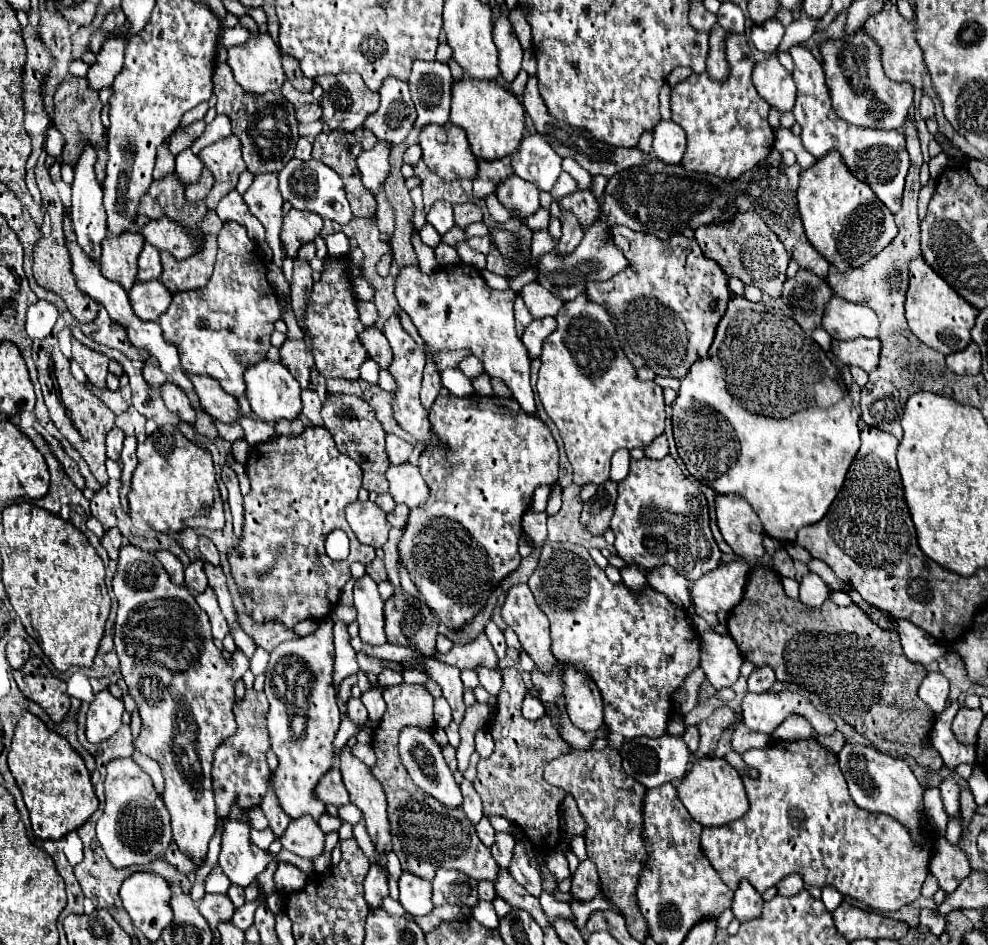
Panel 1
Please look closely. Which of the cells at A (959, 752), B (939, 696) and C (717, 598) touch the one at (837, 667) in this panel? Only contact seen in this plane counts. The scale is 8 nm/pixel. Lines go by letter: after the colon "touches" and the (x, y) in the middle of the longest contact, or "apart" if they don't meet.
A: touches (932, 745)
B: touches (922, 699)
C: touches (744, 590)

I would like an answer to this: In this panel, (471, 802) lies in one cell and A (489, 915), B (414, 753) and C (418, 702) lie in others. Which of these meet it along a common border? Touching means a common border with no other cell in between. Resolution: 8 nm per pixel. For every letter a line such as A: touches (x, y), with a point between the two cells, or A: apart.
A: apart
B: touches (462, 795)
C: touches (467, 816)

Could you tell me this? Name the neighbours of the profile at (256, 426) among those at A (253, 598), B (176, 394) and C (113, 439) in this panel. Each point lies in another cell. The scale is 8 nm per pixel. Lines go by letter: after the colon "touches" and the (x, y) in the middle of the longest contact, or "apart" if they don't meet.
A: touches (262, 441)
B: apart
C: apart

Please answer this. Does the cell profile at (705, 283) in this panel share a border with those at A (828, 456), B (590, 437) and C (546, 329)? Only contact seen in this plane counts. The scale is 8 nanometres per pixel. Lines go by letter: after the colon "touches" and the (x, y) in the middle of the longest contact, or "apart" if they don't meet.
A: touches (713, 338)
B: touches (615, 328)
C: apart

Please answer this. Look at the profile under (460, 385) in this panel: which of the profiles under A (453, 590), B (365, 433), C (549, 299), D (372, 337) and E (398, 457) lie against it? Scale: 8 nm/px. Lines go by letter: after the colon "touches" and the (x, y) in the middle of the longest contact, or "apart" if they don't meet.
A: touches (461, 397)
B: apart
C: apart
D: apart
E: apart

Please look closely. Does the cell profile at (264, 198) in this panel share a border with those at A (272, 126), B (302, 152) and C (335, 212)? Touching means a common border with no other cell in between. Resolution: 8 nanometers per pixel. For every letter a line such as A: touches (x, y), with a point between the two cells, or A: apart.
A: touches (265, 173)
B: apart
C: touches (277, 187)

